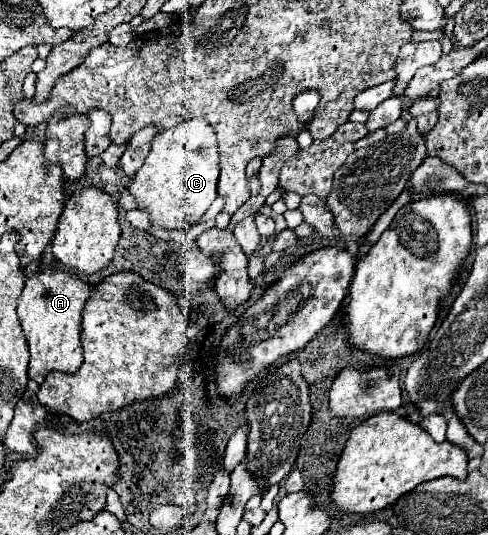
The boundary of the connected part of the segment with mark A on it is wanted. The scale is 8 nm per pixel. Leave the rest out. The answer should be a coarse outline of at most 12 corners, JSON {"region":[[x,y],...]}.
{"region":[[69,272],[27,278],[17,316],[29,378],[81,366],[91,288]]}

